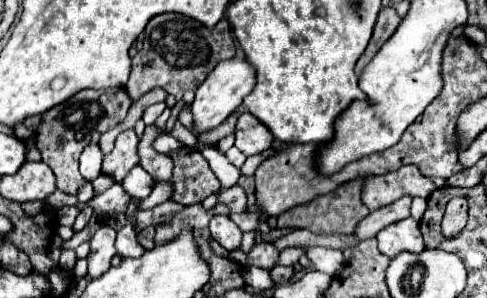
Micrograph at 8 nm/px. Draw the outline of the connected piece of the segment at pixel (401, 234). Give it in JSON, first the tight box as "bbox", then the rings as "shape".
{"bbox":[376,218,424,258],"shape":[[[406,218],[394,224],[388,224],[376,234],[378,248],[382,254],[394,258],[398,252],[408,250],[408,252],[422,252],[424,250],[424,240],[418,228],[418,222],[414,218]]]}

